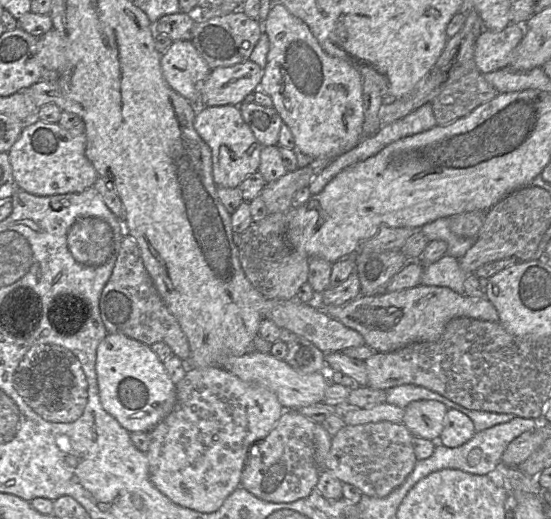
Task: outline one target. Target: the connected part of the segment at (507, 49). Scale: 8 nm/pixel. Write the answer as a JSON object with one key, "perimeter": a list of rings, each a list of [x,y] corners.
{"perimeter":[[[510,23],[501,31],[484,29],[474,44],[476,69],[485,74],[507,67],[523,36],[523,24]]]}

